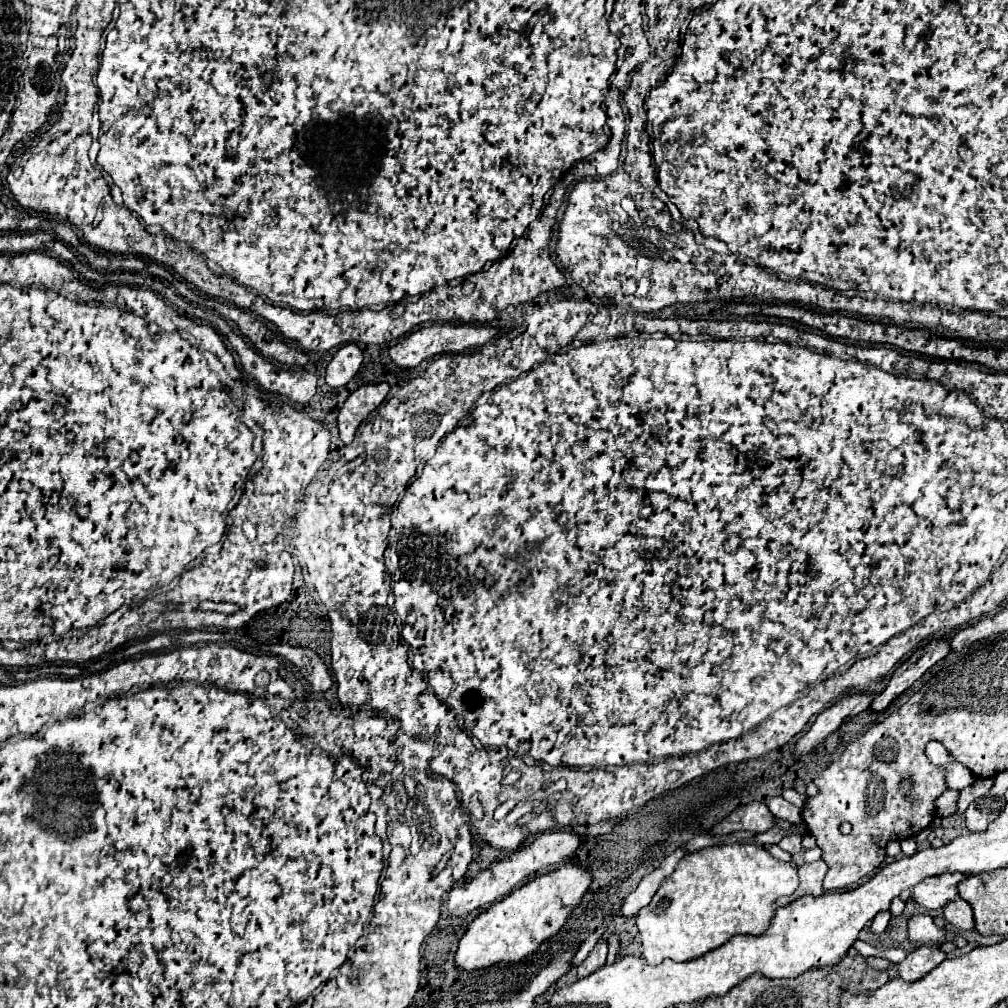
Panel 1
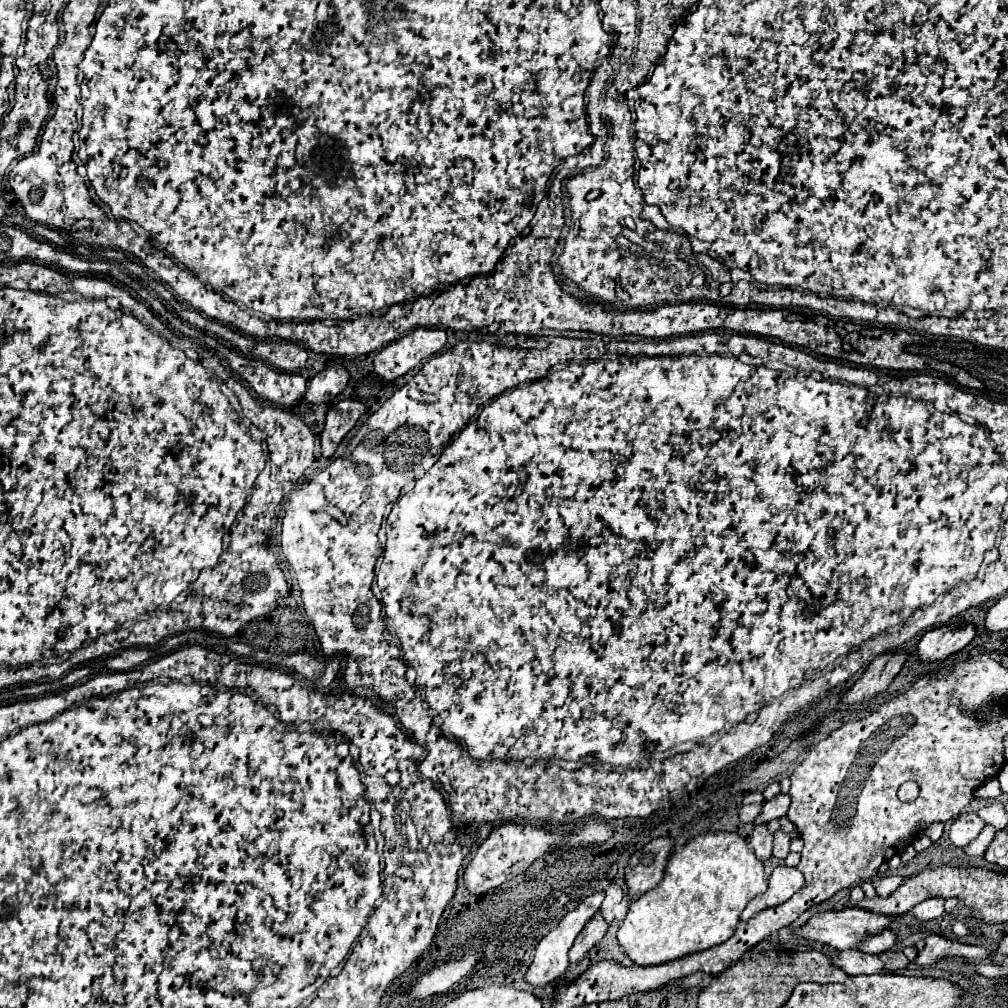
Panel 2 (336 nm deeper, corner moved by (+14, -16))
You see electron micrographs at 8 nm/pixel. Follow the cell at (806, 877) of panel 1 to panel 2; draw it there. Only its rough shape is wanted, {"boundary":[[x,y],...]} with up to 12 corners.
{"boundary":[[790,866],[774,868],[768,890],[754,896],[742,920],[786,902],[804,876]]}

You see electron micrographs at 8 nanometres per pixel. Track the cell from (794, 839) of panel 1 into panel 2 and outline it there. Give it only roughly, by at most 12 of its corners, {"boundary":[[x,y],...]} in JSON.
{"boundary":[[774,832],[772,856],[786,858],[790,852],[790,836]]}

